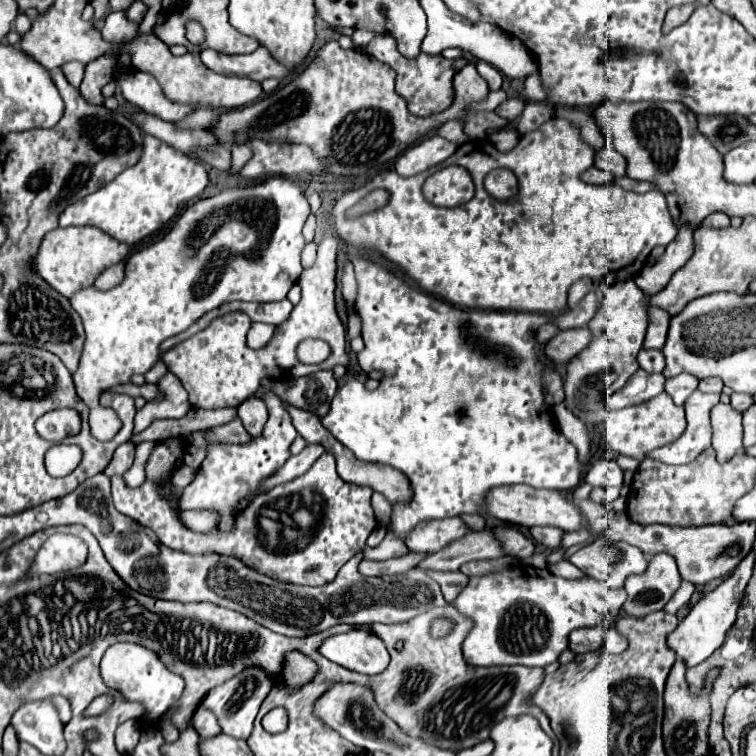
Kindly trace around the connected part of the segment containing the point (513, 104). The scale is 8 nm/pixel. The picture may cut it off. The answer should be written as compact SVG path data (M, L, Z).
M511 97L511 99L503 101L495 111L497 111L499 117L503 117L503 119L507 119L507 121L515 121L515 119L521 115L523 107L525 107L525 99L521 99L521 97Z

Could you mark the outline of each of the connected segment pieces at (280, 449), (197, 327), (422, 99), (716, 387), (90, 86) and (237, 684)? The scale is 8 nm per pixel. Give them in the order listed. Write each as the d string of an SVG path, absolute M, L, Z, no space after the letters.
M272 379L261 381L261 387L265 389L263 401L267 403L267 409L269 409L269 421L265 423L265 429L259 437L251 439L245 445L233 445L233 443L211 443L211 441L207 441L205 429L191 433L191 439L195 439L197 447L207 445L205 447L207 457L201 463L193 483L183 489L181 509L217 509L223 515L221 523L219 523L221 531L231 531L233 517L235 517L233 507L237 505L237 501L243 499L245 495L249 495L251 491L255 491L261 479L269 477L273 471L277 471L277 467L281 467L285 463L285 459L289 459L289 445L297 437L297 431L291 423L291 415L285 409L283 401L277 399L275 393L271 391L272 384Z
M283 299L283 301L277 301L277 303L261 303L261 305L259 305L259 303L229 303L229 305L225 305L225 307L215 309L213 313L205 315L201 321L197 321L193 327L189 327L189 331L185 331L183 335L165 341L165 343L161 345L161 349L167 351L167 349L171 349L173 345L177 345L179 341L189 339L189 337L195 335L197 331L203 331L213 319L223 317L223 315L227 315L229 311L243 311L243 313L249 315L251 321L261 321L261 323L269 323L269 325L281 325L281 323L289 317L291 309L293 309L293 305L291 305L289 299Z
M377 35L367 45L367 53L377 57L381 63L387 63L397 73L397 93L405 97L409 111L419 117L427 117L449 107L449 103L453 101L453 77L463 65L469 63L467 59L449 61L449 59L443 59L441 55L427 55L427 53L419 53L419 57L407 59L399 53L397 41L391 35Z
M717 377L699 381L699 391L703 391L703 393L721 393L721 389L723 389L723 383Z
M115 51L115 53L109 53L109 55L105 53L99 59L95 59L93 63L85 65L85 77L83 77L83 83L81 83L79 91L89 103L97 103L97 105L103 103L101 87L107 81L111 81L115 65L117 65L117 59L119 59L119 53Z
M251 665L251 667L243 669L239 675L231 677L229 681L225 681L225 683L213 687L211 691L207 691L205 697L201 699L199 707L205 707L205 709L209 709L209 711L213 711L217 715L223 733L227 733L231 737L247 739L251 735L255 715L257 715L263 699L267 697L267 693L271 689L273 689L273 677L265 669Z

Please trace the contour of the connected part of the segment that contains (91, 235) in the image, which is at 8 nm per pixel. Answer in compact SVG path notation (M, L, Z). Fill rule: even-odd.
M59 227L55 231L51 231L49 235L45 235L35 267L37 273L51 285L55 287L61 295L65 295L67 299L79 291L81 287L89 287L93 285L95 277L107 269L113 263L123 261L129 255L129 245L121 243L113 237L109 237L107 233L103 233L97 227Z

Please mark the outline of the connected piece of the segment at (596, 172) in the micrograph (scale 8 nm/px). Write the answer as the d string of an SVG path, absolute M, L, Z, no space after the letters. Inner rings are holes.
M591 167L591 169L587 169L583 175L581 175L581 179L583 181L587 181L587 183L599 183L599 185L613 185L615 183L615 179L609 175L609 173L605 173L605 171L601 171L599 167Z

